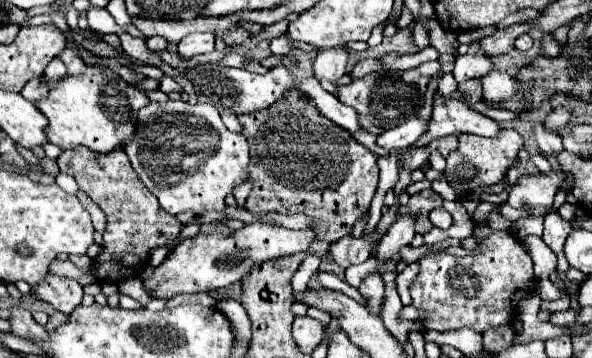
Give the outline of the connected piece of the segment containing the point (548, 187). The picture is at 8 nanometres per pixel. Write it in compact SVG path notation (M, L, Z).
M562 165L548 173L538 175L524 175L520 177L508 193L508 203L512 207L530 205L534 209L532 215L544 215L544 207L550 207L554 201L554 195L558 193L560 185L566 181L568 173L562 169Z

